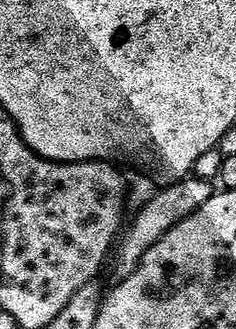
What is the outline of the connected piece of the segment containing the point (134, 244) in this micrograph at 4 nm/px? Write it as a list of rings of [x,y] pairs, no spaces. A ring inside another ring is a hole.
[[[189,178],[179,180],[176,184],[161,187],[159,191],[160,193],[158,193],[157,196],[150,197],[149,200],[141,206],[140,213],[132,220],[132,225],[130,225],[130,220],[122,239],[119,241],[118,247],[115,249],[115,279],[117,281],[126,280],[130,274],[134,274],[134,270],[140,265],[146,253],[152,249],[167,232],[174,230],[174,226],[178,226],[178,222],[182,222],[186,218],[193,216],[198,210],[202,210],[202,206],[206,206],[206,202],[210,202],[210,198],[214,195],[214,184],[211,180]]]

